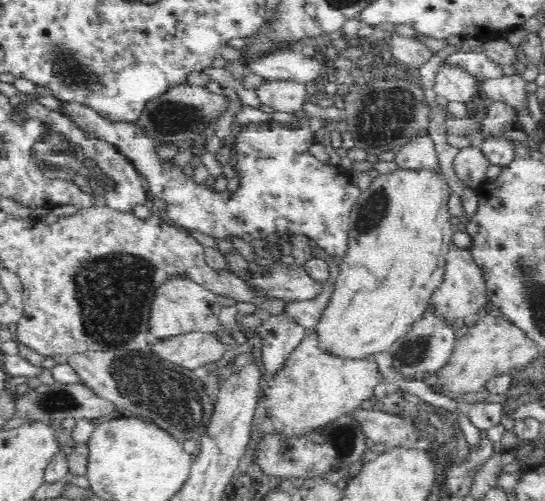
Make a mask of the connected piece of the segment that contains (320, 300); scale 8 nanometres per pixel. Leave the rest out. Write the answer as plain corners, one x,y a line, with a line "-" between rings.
331,256
329,260
326,260
328,268
330,268
330,280
324,284
318,296
312,300
300,300
300,302
288,303
285,306
282,313
292,320
292,323
304,327
307,331
316,329
322,320
326,306
330,304
341,261
342,257
337,256

